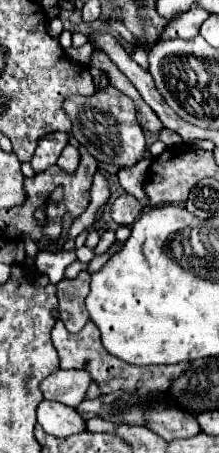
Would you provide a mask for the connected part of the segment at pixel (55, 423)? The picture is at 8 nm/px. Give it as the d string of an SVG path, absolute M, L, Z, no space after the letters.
M41 401L37 407L37 423L45 433L55 437L71 437L85 431L85 419L73 409L57 401Z

